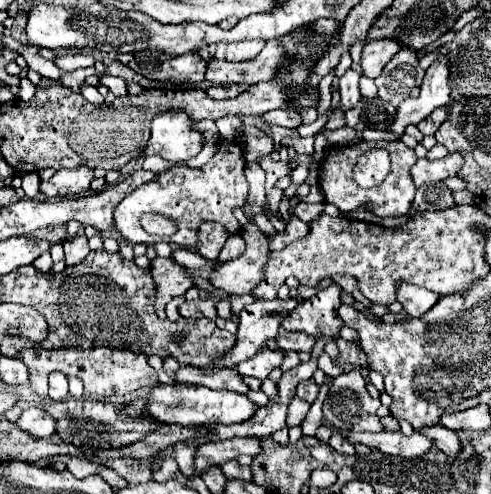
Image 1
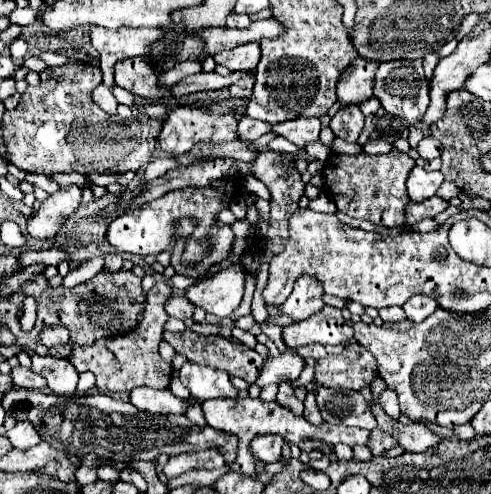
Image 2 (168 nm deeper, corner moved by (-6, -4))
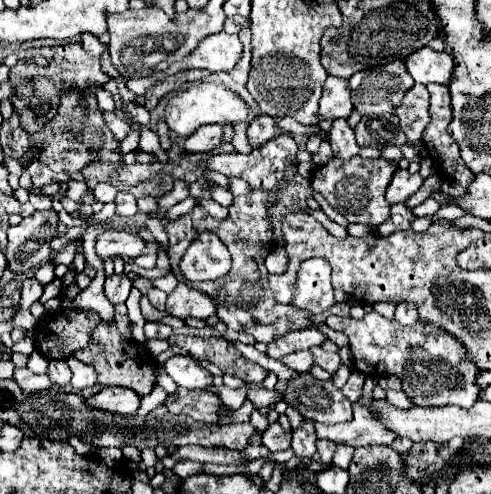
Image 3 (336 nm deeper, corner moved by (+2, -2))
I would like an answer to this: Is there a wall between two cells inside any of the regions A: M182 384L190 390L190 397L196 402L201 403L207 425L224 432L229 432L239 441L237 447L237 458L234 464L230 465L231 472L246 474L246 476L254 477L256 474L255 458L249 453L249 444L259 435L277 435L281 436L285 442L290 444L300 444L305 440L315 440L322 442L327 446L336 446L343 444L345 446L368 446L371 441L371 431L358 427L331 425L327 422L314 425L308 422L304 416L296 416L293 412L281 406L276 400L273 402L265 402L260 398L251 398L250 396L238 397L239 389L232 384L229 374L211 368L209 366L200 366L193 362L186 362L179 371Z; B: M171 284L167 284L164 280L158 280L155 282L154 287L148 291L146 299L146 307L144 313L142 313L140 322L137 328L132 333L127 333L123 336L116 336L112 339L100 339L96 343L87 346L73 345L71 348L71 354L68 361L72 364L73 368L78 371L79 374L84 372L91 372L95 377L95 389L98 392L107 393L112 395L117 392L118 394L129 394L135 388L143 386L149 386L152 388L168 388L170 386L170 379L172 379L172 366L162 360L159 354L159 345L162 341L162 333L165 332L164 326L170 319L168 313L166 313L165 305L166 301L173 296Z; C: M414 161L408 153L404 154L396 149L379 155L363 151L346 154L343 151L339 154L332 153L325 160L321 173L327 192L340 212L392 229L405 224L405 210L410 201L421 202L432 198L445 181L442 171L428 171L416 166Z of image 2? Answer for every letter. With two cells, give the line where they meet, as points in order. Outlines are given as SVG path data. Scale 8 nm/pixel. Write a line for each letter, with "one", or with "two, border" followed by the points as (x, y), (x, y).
A: two, border (237, 397), (215, 397), (203, 399), (200, 402)
B: one
C: two, border (415, 165), (408, 173), (405, 181), (407, 195), (411, 200)

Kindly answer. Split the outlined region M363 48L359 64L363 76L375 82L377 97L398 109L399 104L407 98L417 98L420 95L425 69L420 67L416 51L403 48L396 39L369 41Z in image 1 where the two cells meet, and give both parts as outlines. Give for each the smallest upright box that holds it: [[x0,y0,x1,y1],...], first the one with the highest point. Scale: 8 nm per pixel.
[[360,39,403,81],[375,48,425,109]]

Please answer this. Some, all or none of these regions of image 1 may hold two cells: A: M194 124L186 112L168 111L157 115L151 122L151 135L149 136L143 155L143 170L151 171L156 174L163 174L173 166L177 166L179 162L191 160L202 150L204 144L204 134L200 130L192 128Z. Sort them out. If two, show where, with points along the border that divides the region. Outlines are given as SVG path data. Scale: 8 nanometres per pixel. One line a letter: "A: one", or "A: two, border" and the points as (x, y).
A: two, border (146, 156), (156, 153), (177, 164)

